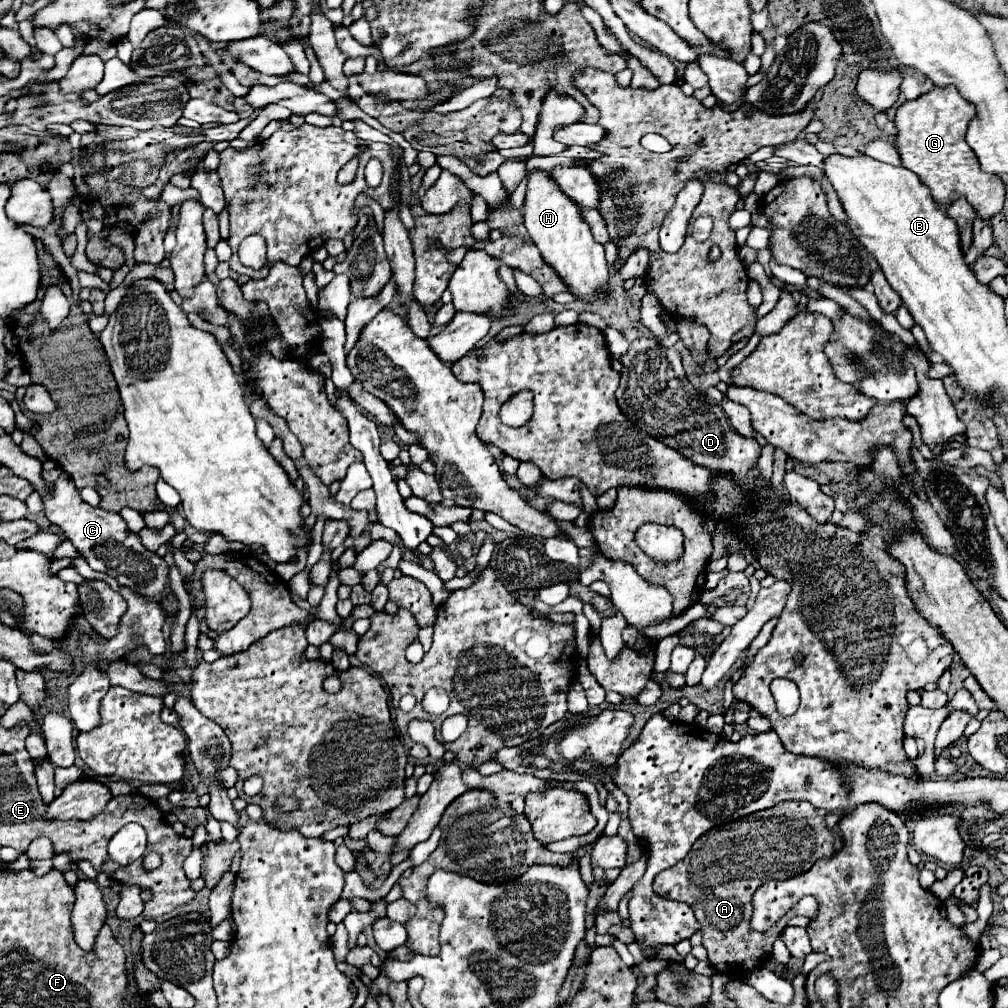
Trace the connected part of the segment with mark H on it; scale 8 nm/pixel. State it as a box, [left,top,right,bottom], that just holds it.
[523,172,609,302]

